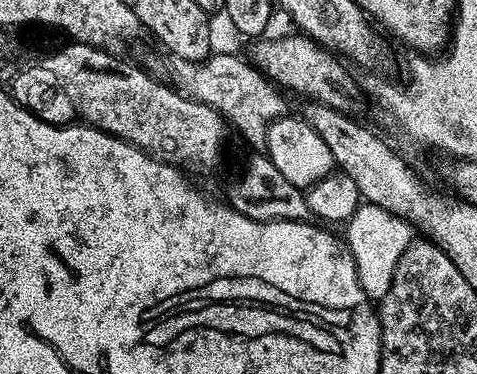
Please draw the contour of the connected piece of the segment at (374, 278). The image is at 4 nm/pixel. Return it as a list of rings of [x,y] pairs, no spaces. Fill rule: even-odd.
[[[362,202],[350,215],[350,219],[345,221],[344,228],[344,239],[356,262],[356,274],[360,278],[364,294],[368,294],[375,302],[381,301],[382,296],[388,294],[390,283],[394,281],[394,271],[403,250],[412,243],[412,225],[376,204]]]

